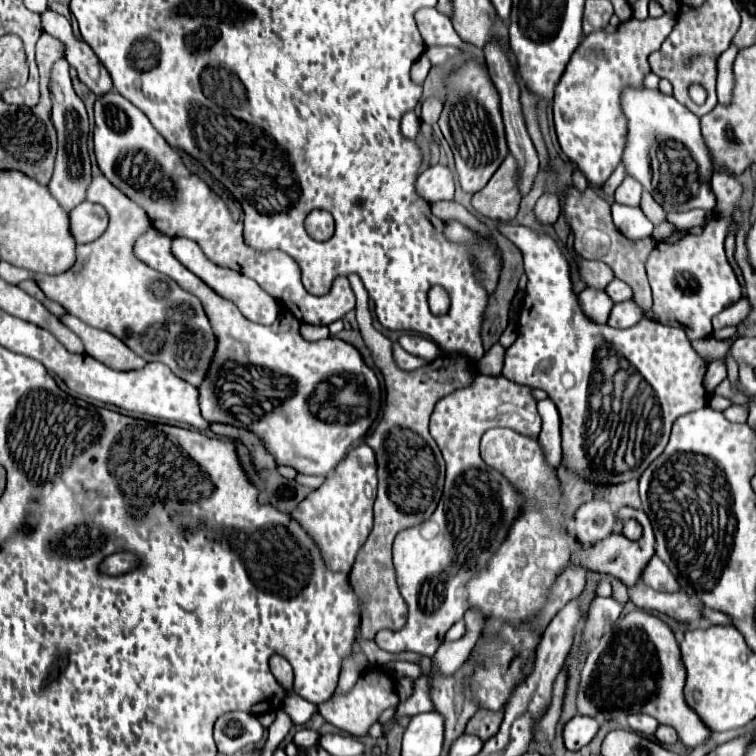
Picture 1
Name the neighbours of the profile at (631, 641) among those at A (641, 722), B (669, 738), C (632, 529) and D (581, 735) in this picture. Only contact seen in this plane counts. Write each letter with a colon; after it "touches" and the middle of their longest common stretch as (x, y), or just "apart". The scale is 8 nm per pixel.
A: touches (646, 714)
B: touches (672, 728)
C: apart
D: touches (591, 716)

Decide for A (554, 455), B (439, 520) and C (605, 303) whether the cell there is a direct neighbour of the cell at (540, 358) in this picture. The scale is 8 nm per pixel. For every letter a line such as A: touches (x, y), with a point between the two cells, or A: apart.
A: touches (560, 426)
B: touches (516, 383)
C: touches (587, 314)

